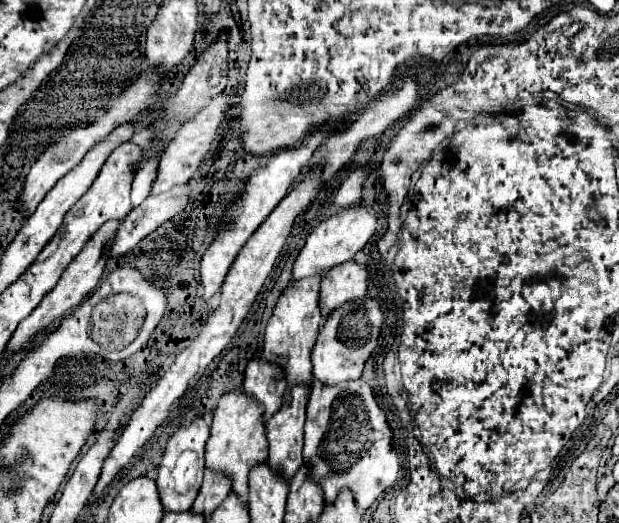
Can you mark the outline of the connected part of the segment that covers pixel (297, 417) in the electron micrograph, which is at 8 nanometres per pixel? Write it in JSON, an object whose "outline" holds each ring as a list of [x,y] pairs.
{"outline":[[[305,384],[293,386],[289,392],[289,404],[283,404],[269,420],[267,420],[267,440],[269,440],[269,464],[285,478],[293,478],[295,470],[303,464],[303,424],[305,410],[311,388]]]}

